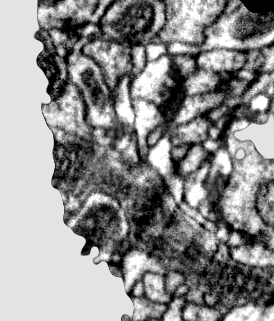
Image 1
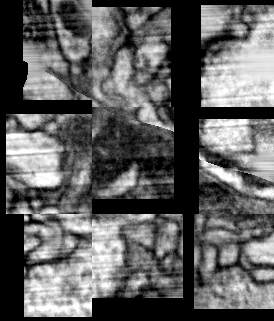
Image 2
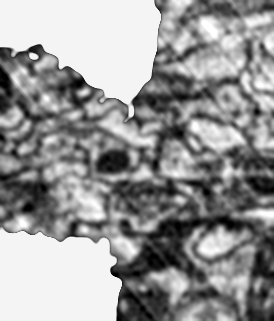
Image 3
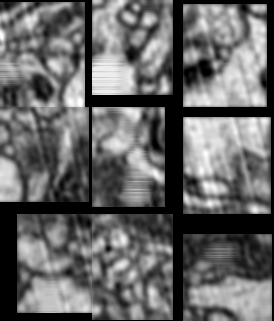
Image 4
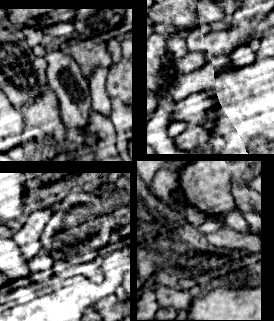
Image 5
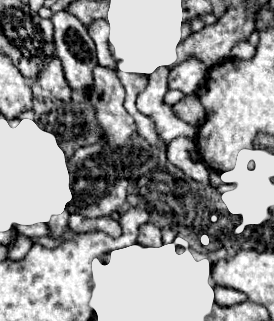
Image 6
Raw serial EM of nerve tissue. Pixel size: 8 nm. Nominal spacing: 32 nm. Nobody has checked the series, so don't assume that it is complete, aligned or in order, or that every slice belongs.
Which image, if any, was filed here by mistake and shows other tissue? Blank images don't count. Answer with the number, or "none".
3

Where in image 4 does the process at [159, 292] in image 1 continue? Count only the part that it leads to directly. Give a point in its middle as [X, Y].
[118, 239]

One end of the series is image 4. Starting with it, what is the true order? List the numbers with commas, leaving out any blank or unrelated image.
4, 2, 6, 5, 1

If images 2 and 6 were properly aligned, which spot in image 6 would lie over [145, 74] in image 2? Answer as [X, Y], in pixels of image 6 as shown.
[181, 92]

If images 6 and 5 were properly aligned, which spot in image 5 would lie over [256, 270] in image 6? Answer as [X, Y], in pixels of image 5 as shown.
[230, 310]

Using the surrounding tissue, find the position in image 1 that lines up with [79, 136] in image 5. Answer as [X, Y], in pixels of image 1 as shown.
[101, 137]

